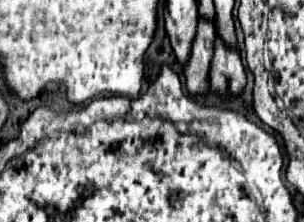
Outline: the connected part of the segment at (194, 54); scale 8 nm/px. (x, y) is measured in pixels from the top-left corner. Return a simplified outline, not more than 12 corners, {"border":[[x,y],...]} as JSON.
{"border":[[199,17],[185,63],[189,93],[209,87],[215,25]]}

